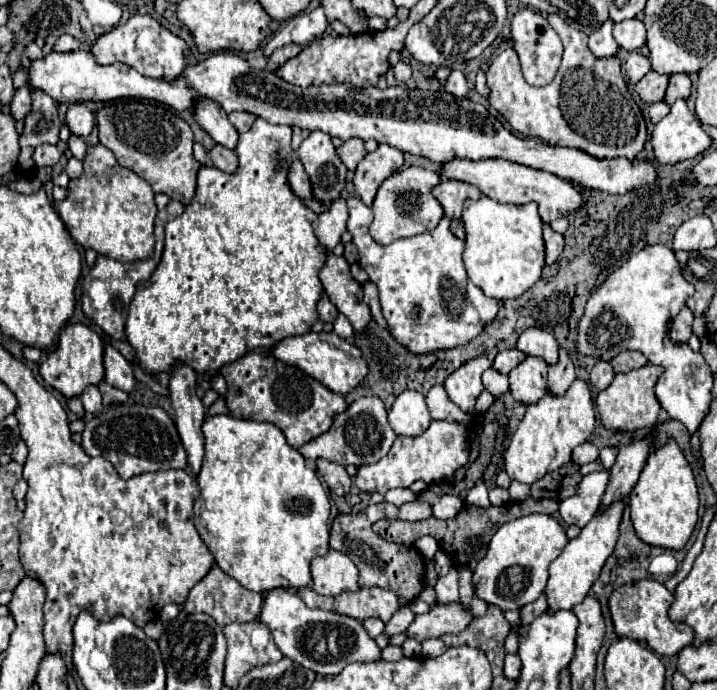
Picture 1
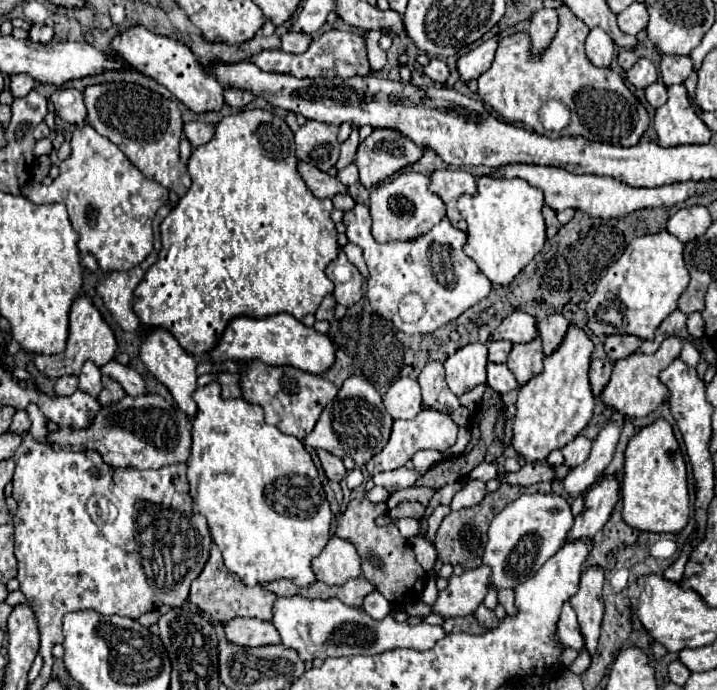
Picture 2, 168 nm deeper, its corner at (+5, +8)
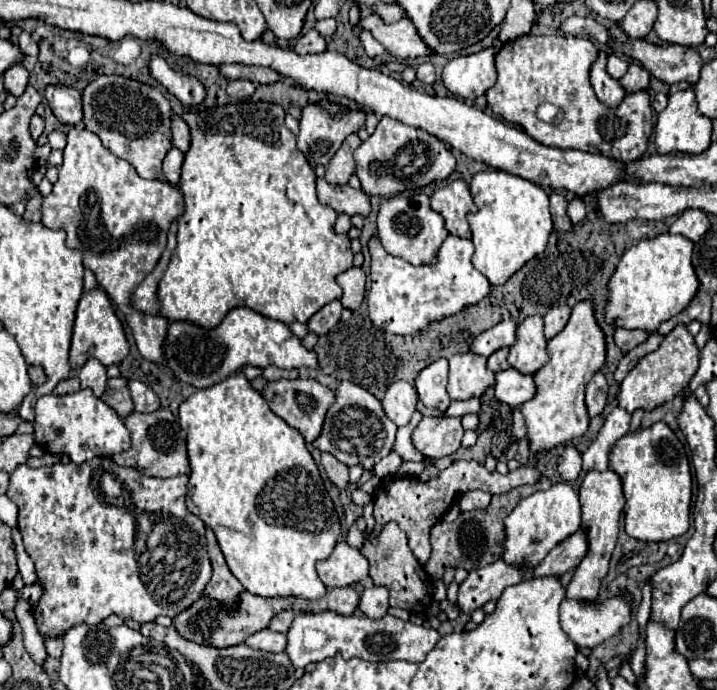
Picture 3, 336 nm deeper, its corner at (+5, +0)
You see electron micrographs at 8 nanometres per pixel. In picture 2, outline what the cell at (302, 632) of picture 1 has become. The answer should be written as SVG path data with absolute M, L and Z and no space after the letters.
M277 597L273 611L273 627L279 631L285 647L299 653L303 661L327 659L327 657L349 657L349 655L375 655L389 649L405 647L415 651L431 649L445 631L439 625L409 625L397 623L389 615L381 621L371 619L363 609L349 607L339 599L305 599L305 597Z

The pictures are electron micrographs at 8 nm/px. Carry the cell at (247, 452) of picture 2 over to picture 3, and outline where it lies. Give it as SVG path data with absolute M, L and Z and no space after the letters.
M243 371L231 375L229 379L207 387L207 389L199 389L195 391L191 397L187 397L181 405L179 405L179 425L187 431L187 449L189 449L189 463L191 463L191 475L189 475L189 497L187 497L187 507L193 515L197 515L205 525L209 525L219 541L219 547L225 555L225 561L231 569L231 573L239 579L239 583L253 595L261 595L261 597L301 597L301 599L321 599L327 593L327 587L323 585L323 581L319 579L317 571L315 571L315 563L321 559L327 559L333 551L333 547L337 545L337 539L341 535L341 523L339 517L333 509L333 501L325 491L323 479L319 475L319 469L311 457L311 453L305 447L305 439L303 435L289 427L281 417L277 417L267 401L263 399L263 395L259 391L255 391L251 387L251 379L245 377Z

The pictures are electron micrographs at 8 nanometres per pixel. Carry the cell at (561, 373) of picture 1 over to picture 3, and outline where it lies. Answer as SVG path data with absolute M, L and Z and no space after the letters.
M551 307L545 315L545 337L551 339L555 337L559 331L563 331L563 327L567 325L569 321L569 315L571 315L571 307Z

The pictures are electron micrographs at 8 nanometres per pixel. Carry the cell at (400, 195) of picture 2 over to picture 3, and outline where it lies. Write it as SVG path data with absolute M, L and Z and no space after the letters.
M419 191L401 193L381 203L377 215L377 237L383 243L385 251L405 259L411 265L435 263L435 255L447 237L447 229L443 225L443 217L429 207L429 197Z

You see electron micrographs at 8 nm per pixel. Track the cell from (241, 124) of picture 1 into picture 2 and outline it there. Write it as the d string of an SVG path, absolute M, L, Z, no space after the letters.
M227 87L227 91L225 91L225 103L227 103L229 107L233 107L233 109L245 109L253 99L255 99L255 97L253 97L251 93L241 91L241 89L231 89L231 87Z

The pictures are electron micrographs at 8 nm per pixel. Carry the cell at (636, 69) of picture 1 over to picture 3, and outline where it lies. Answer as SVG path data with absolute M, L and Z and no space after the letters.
M609 53L609 55L607 55L607 73L609 73L613 79L621 79L621 77L625 75L627 67L629 67L629 63L627 63L623 57L619 57L619 55L615 55L615 53Z

